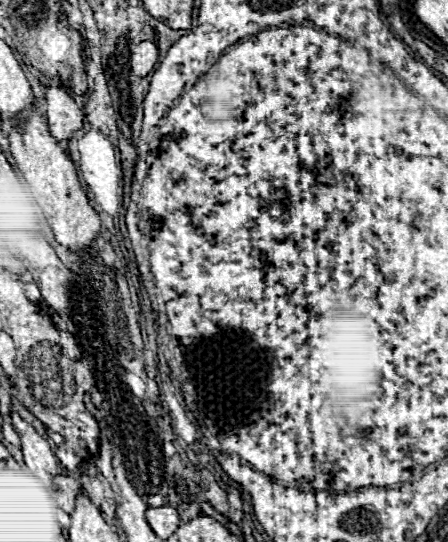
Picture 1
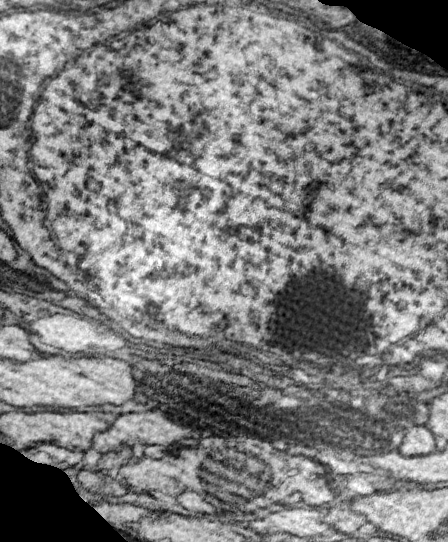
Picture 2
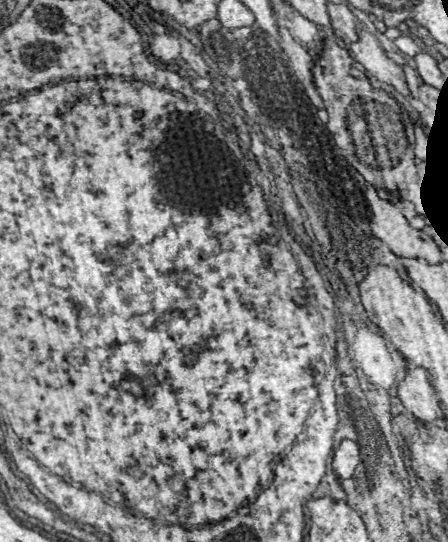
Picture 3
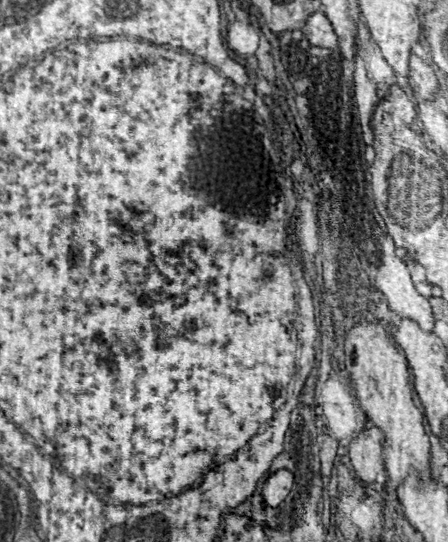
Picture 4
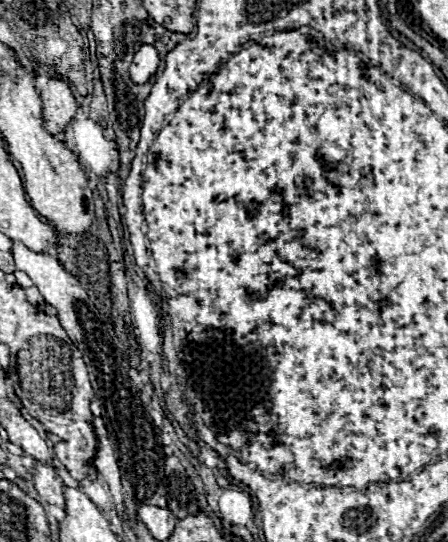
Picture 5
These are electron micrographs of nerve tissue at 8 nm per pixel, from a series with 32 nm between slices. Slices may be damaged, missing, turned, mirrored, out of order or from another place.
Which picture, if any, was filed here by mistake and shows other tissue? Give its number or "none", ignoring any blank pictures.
none

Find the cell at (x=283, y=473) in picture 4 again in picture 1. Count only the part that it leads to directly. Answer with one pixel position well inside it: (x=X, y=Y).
(x=143, y=60)

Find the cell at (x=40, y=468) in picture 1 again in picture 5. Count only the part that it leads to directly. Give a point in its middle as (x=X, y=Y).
(x=20, y=432)

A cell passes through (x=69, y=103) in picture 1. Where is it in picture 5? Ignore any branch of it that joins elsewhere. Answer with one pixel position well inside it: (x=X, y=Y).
(x=59, y=106)

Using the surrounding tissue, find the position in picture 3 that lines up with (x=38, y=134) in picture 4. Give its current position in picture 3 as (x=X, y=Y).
(x=3, y=203)

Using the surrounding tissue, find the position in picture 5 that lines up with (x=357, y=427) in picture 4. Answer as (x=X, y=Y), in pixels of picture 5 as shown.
(x=72, y=133)

